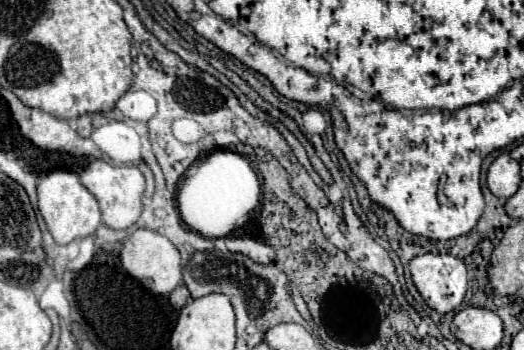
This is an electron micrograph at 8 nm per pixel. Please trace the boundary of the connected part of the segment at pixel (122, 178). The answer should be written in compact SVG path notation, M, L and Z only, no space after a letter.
M97 159L81 173L81 183L97 199L103 223L109 229L133 227L141 217L141 195L145 191L145 177L135 165L111 165L103 159Z

